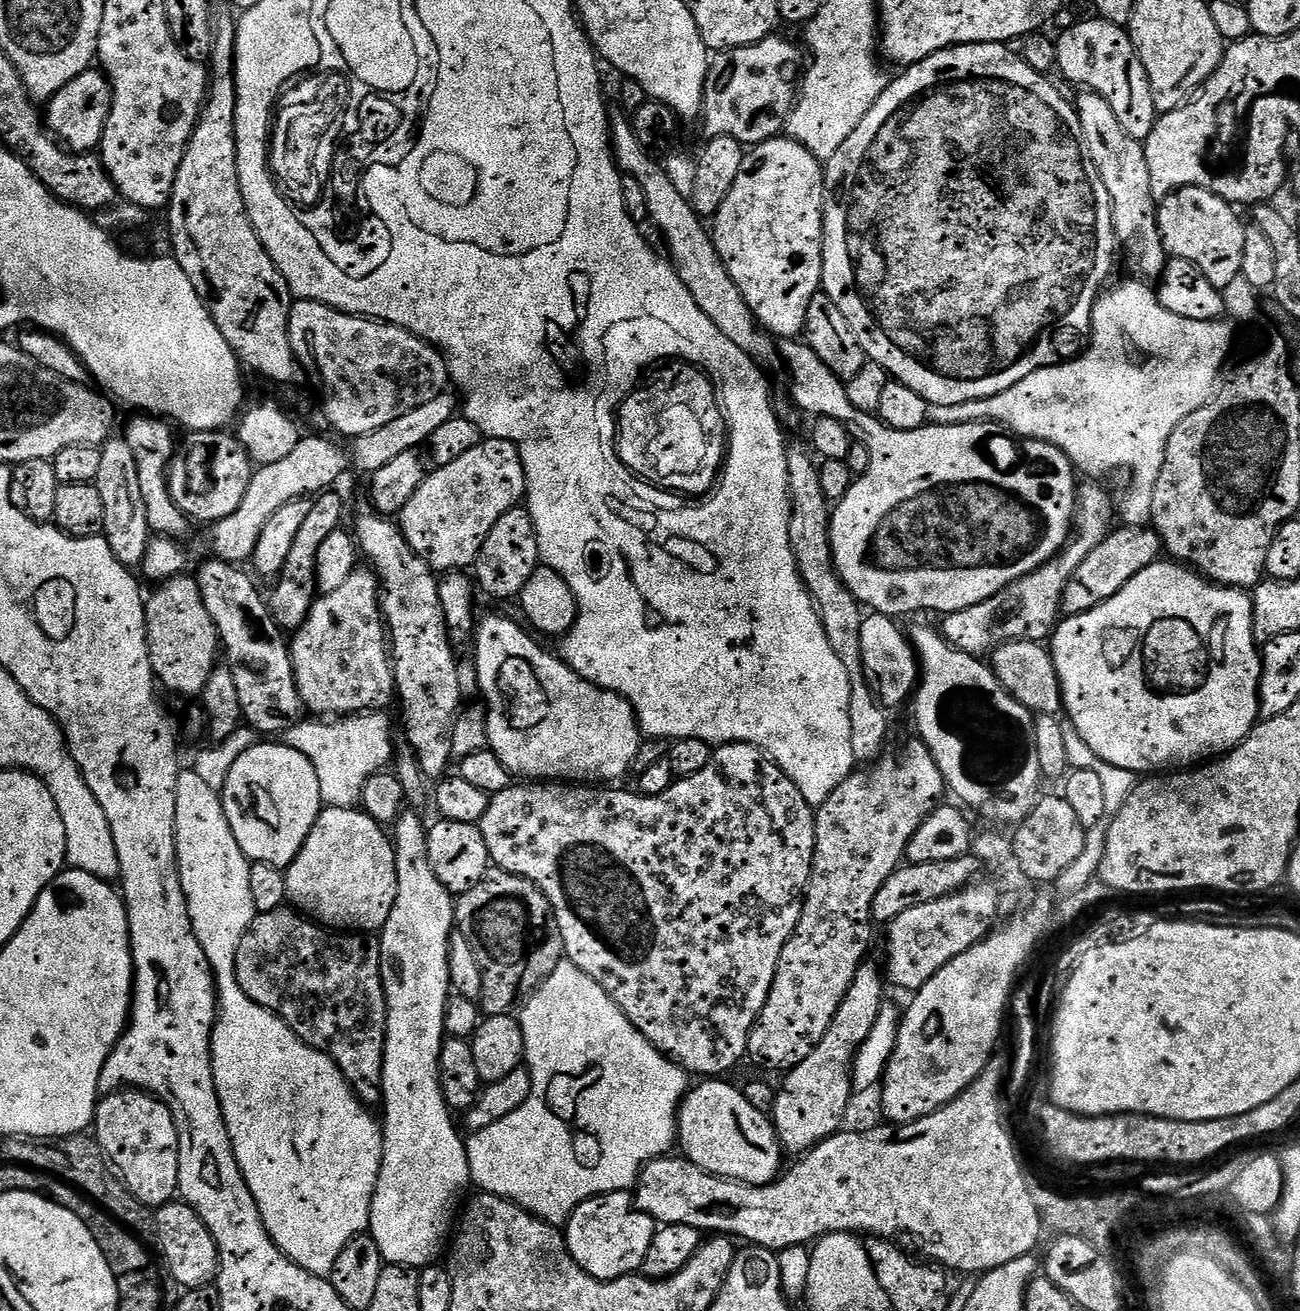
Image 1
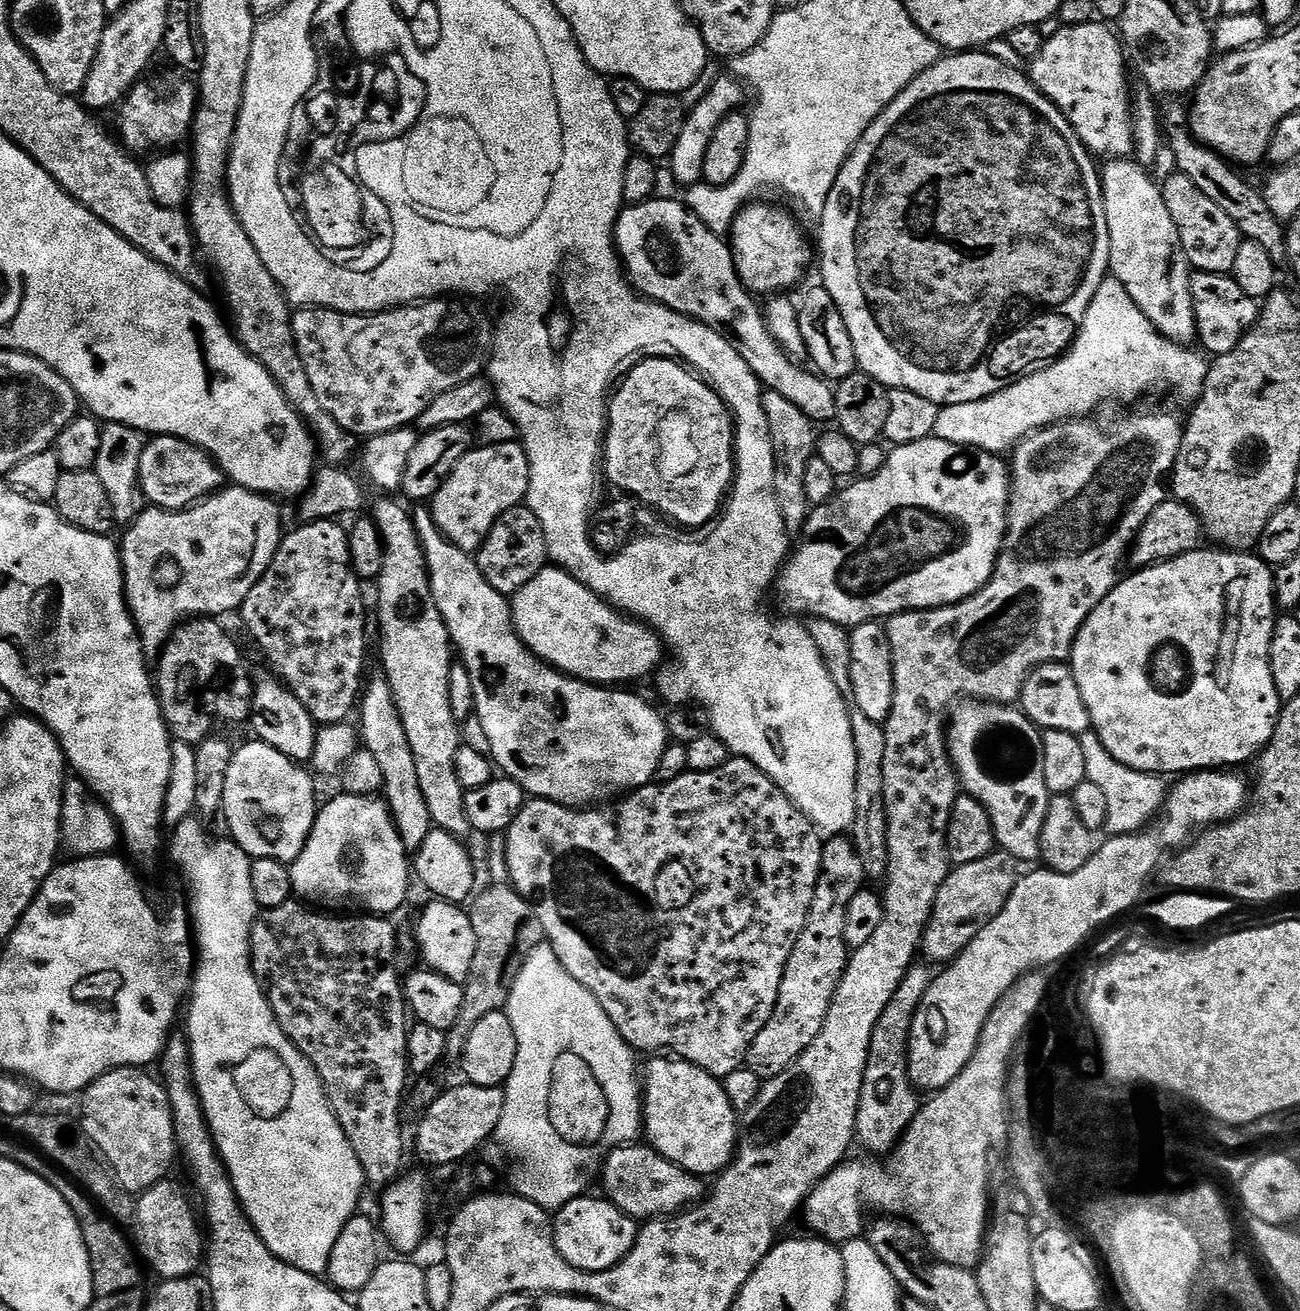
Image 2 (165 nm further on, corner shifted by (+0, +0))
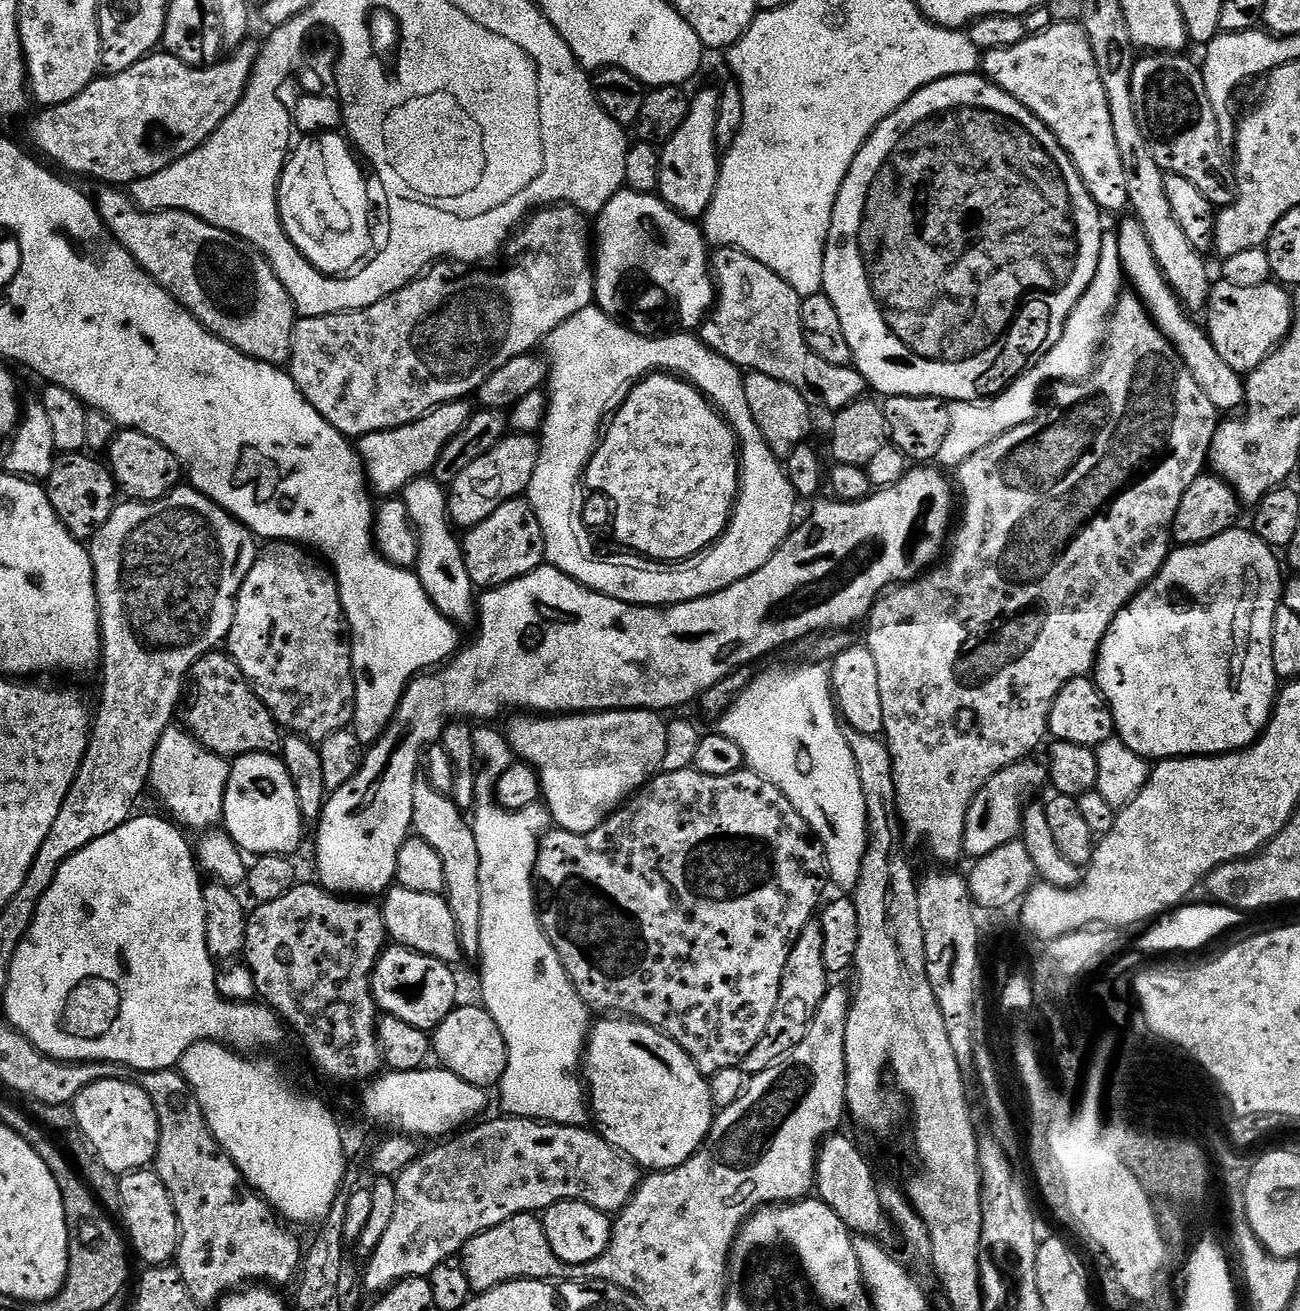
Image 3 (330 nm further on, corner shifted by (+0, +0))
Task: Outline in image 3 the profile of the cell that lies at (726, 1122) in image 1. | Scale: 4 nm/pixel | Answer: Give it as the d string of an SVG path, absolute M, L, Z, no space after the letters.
M600 1018L591 1025L584 1049L582 1076L586 1081L586 1095L590 1112L599 1135L617 1152L627 1156L633 1164L644 1170L667 1172L669 1168L682 1166L704 1147L704 1139L712 1129L714 1109L708 1080L698 1066L688 1057L686 1050L678 1046L664 1032L651 1028L640 1020L627 1018Z

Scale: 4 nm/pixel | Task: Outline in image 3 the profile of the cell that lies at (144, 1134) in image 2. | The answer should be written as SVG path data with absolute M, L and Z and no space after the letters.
M128 1078L99 1080L78 1094L72 1109L78 1118L78 1126L82 1126L82 1134L90 1138L90 1146L94 1146L106 1170L117 1174L137 1172L155 1161L160 1134L158 1114L150 1094L146 1094L139 1083L132 1081L131 1084Z

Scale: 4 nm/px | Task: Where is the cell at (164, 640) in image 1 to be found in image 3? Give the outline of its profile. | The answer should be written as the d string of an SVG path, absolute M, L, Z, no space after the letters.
M213 650L199 656L188 671L178 720L202 747L216 756L235 758L255 752L272 754L282 744L280 725L224 650Z

